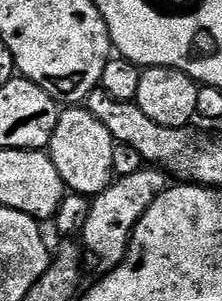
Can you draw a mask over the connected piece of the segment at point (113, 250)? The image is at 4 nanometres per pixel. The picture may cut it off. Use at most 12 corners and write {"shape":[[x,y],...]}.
{"shape":[[169,176],[119,177],[91,200],[83,250],[119,263]]}

